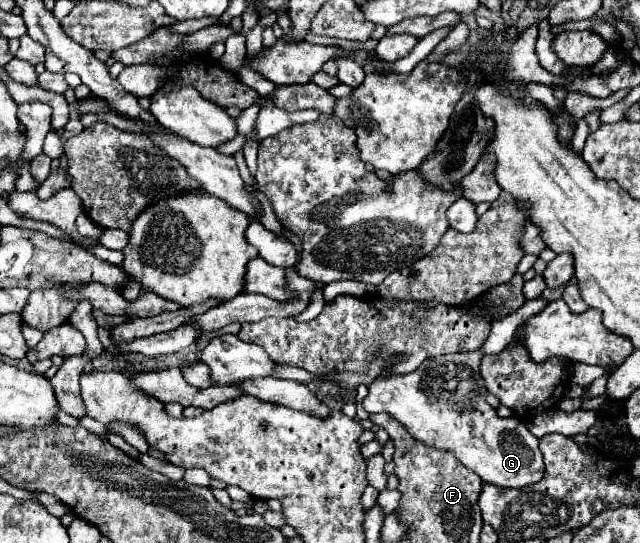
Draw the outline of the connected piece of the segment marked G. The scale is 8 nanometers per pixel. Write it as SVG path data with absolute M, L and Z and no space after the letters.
M461 351L427 359L417 371L407 375L379 375L369 385L363 409L367 413L385 411L409 427L409 433L415 439L453 451L457 459L461 459L461 463L475 471L485 483L515 489L535 485L545 473L539 439L527 431L521 419L501 419L485 401L487 389L479 373L481 357L481 351Z

